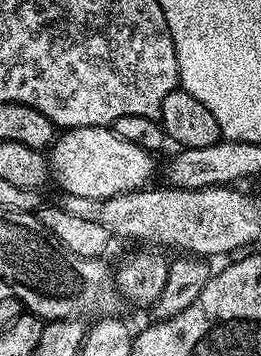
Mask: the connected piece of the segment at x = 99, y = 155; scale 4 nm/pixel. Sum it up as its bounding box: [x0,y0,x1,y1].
[47,126,156,199]

